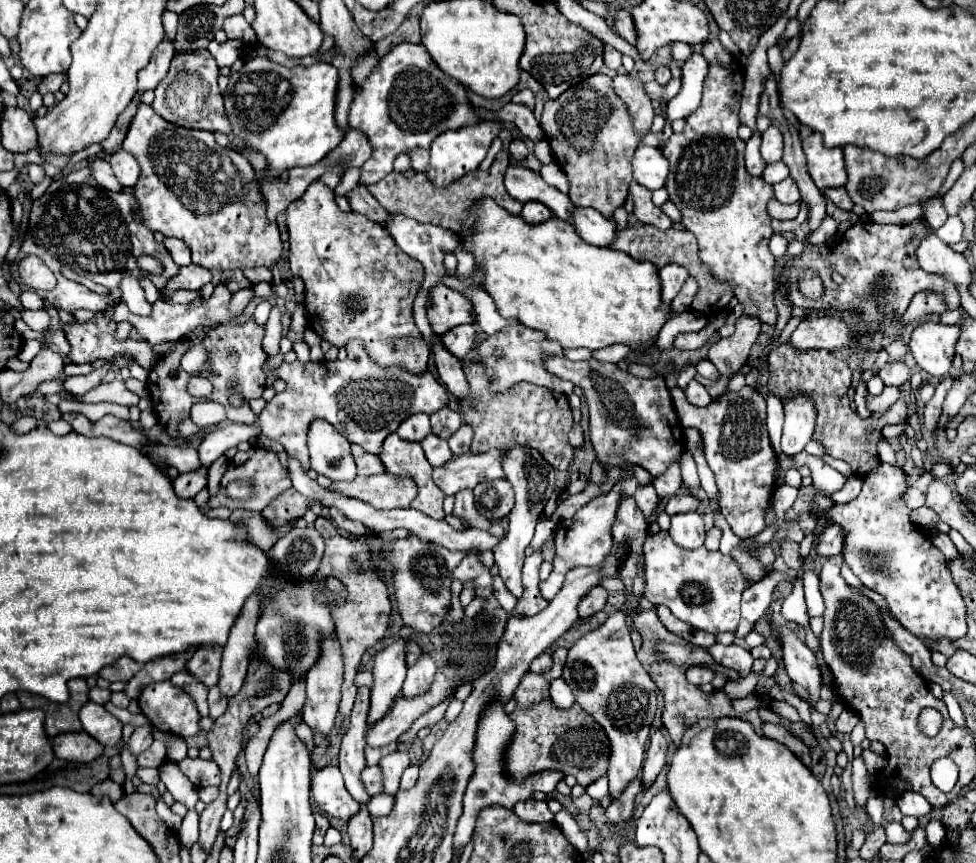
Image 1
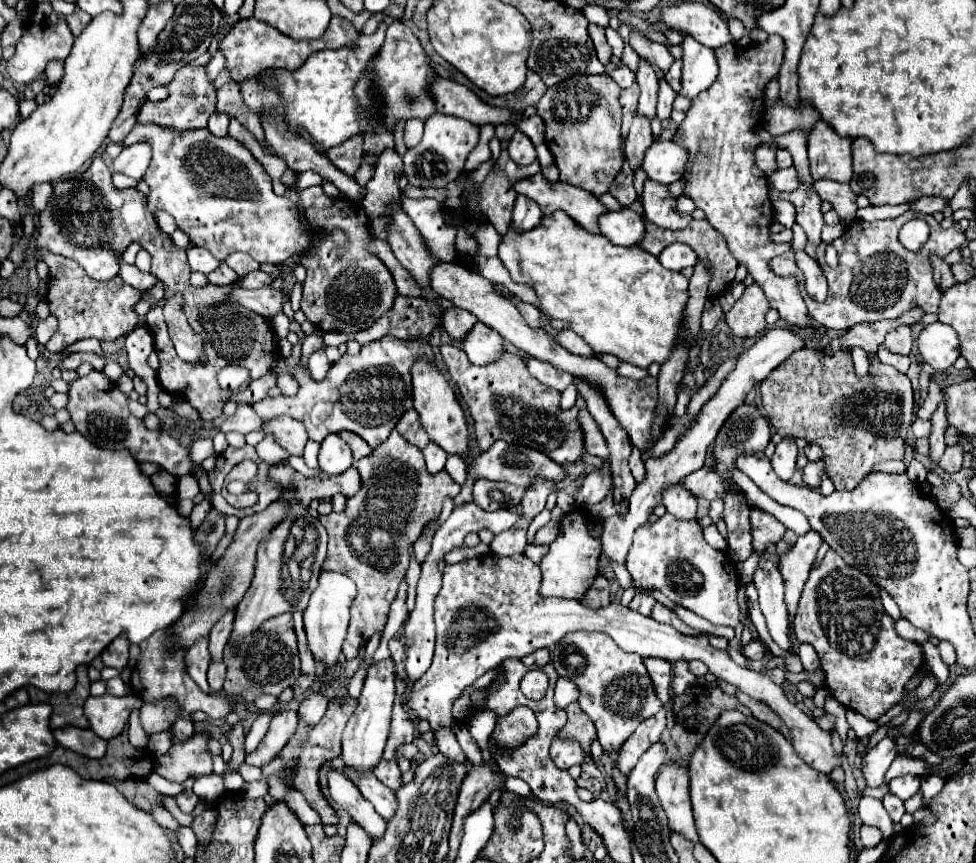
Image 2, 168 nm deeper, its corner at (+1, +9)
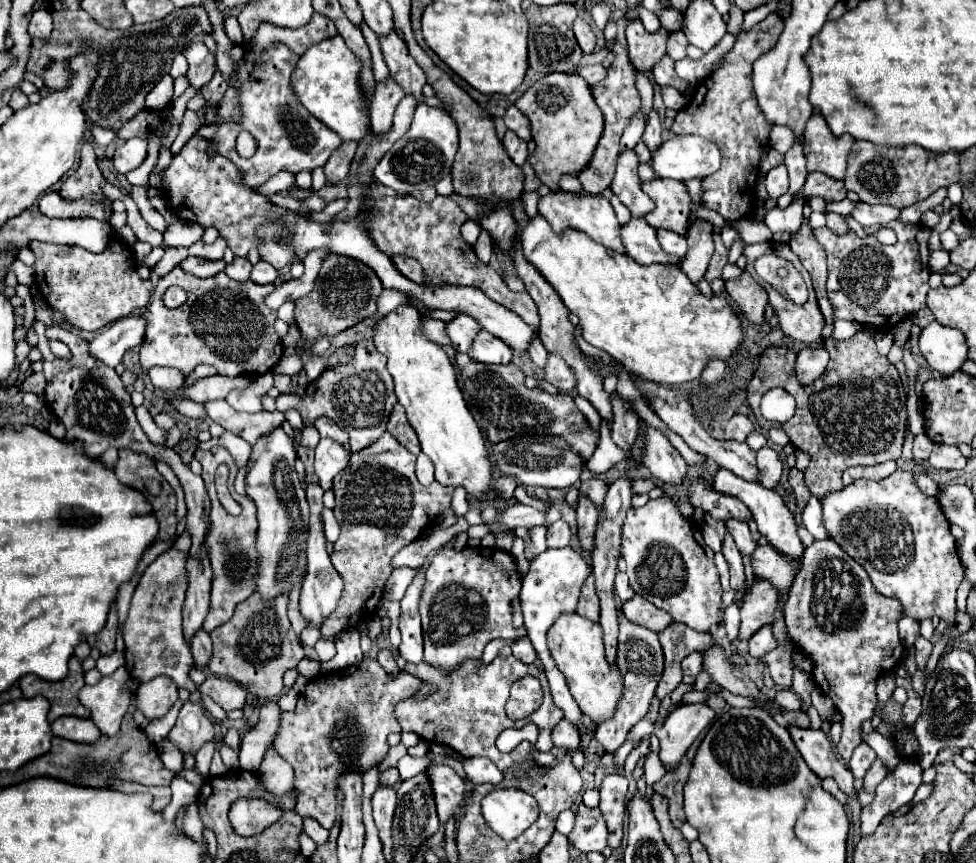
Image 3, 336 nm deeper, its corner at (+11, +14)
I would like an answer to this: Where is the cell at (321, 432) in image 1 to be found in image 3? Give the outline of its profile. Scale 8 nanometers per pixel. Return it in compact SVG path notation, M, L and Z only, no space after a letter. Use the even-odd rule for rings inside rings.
M322 438L320 444L316 446L316 476L318 482L324 490L332 488L332 480L338 472L342 472L348 466L350 460L350 446L348 444L338 444L330 438Z

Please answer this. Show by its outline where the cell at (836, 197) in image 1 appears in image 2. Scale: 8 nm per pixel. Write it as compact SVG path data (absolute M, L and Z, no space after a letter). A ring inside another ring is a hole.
M814 181L814 191L820 195L822 201L830 201L834 211L838 213L841 223L850 222L856 219L856 193L852 193L848 183L838 183L838 181Z

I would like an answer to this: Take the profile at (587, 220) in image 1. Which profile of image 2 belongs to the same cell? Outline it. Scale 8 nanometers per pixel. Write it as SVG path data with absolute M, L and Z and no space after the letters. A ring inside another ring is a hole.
M622 207L620 211L606 211L598 217L598 229L612 243L622 247L638 245L642 231L642 217L638 217L632 209Z

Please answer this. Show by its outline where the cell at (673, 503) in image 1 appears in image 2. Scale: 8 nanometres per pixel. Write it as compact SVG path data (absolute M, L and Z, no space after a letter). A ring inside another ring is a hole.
M702 467L696 473L690 473L688 477L684 477L684 481L680 483L686 491L690 491L696 499L708 499L714 501L716 497L724 495L724 485L720 481L720 477L716 477L716 473L710 467Z

